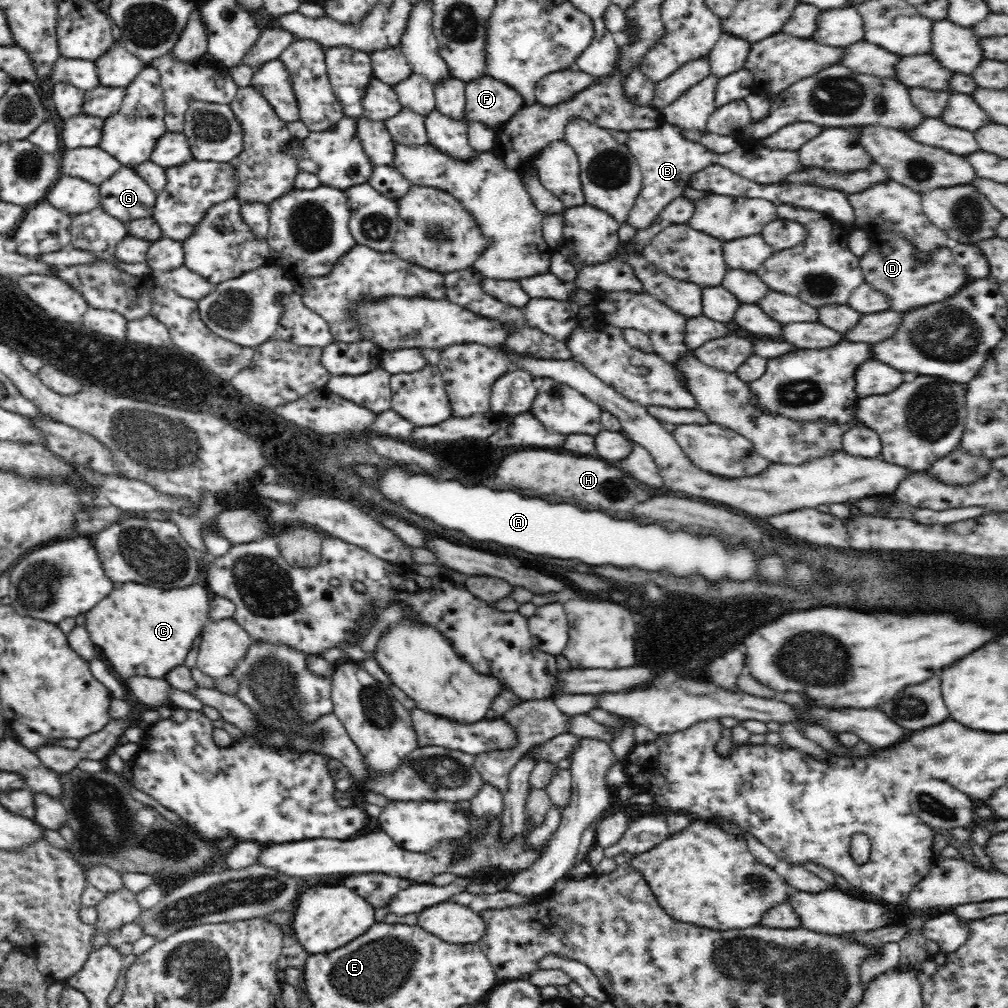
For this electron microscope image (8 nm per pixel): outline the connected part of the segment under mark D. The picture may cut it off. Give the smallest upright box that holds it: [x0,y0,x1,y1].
[860,231,969,313]

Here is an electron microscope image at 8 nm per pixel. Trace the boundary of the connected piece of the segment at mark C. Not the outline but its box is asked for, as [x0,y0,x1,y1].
[85,582,212,684]

